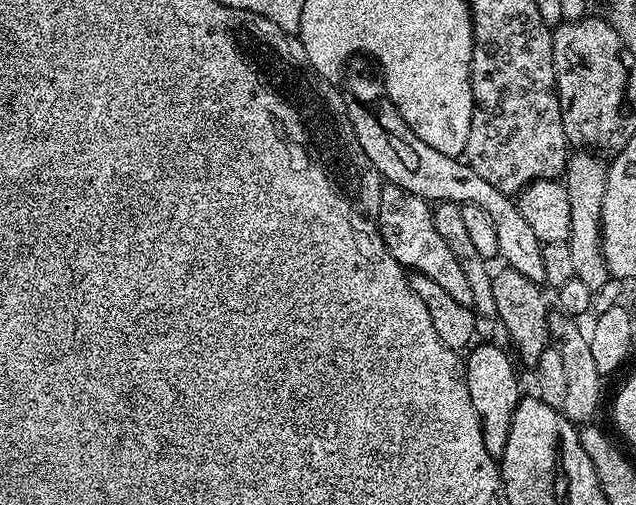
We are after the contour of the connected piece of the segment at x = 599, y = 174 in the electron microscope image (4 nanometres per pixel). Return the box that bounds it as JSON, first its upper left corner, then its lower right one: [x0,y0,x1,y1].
[566,151,610,287]

